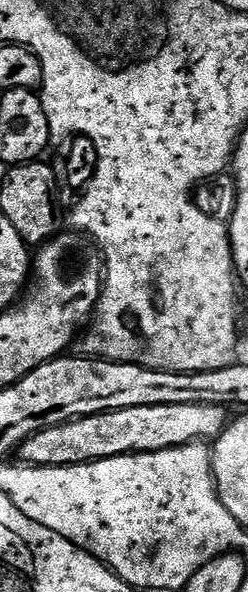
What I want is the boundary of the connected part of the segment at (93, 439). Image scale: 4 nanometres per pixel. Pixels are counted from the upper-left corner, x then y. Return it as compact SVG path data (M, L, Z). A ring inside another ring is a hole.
M143 405L135 409L115 409L82 419L51 425L21 442L20 462L31 467L71 467L75 463L94 463L107 457L136 455L139 451L162 451L185 443L213 441L227 426L226 408L222 405Z

